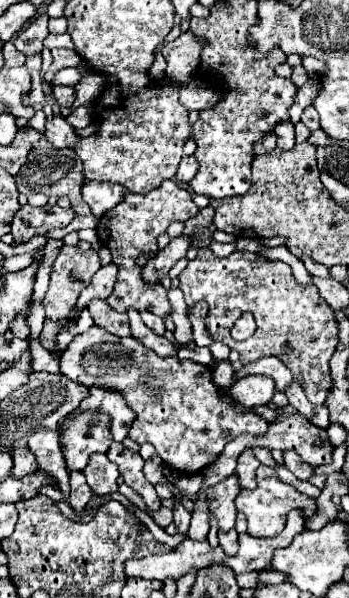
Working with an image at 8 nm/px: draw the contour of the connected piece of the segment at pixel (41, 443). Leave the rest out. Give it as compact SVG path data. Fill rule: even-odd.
M39 430L29 438L29 450L37 458L39 470L57 478L60 490L68 496L70 494L69 472L63 462L59 434L55 430Z

